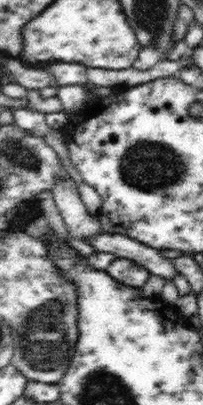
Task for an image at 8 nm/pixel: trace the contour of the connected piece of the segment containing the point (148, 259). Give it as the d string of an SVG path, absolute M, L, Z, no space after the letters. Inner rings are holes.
M123 234L93 235L85 241L96 248L96 251L113 253L116 257L129 259L149 270L153 275L159 275L167 280L178 273L172 259L164 257L160 250L131 239Z

